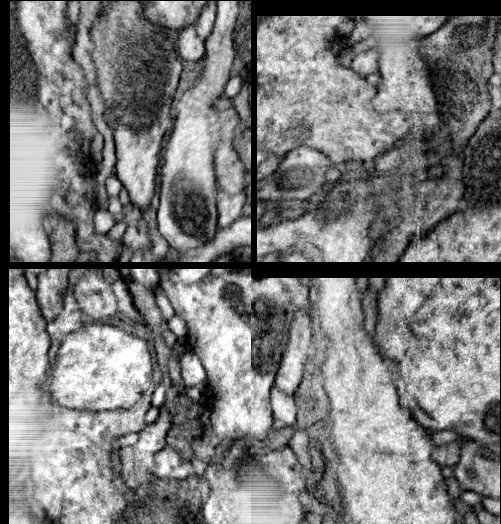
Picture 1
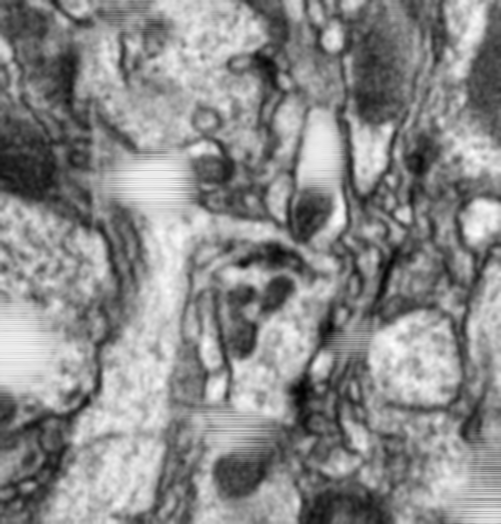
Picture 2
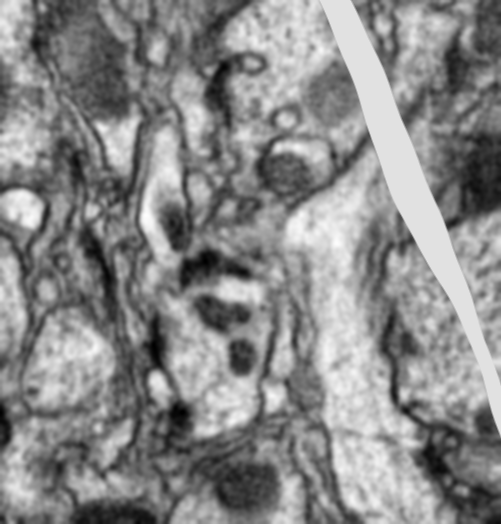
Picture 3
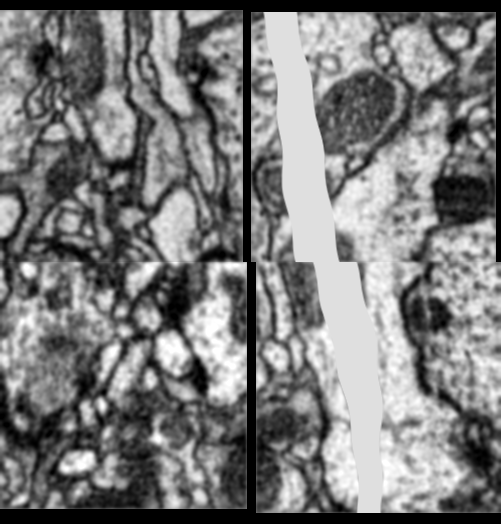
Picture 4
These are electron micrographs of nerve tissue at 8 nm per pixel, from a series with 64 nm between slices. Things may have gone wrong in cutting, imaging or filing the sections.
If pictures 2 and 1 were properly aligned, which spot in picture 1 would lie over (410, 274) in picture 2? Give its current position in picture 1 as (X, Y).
(103, 291)

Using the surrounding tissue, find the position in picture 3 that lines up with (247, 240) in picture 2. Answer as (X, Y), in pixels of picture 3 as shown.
(237, 249)

